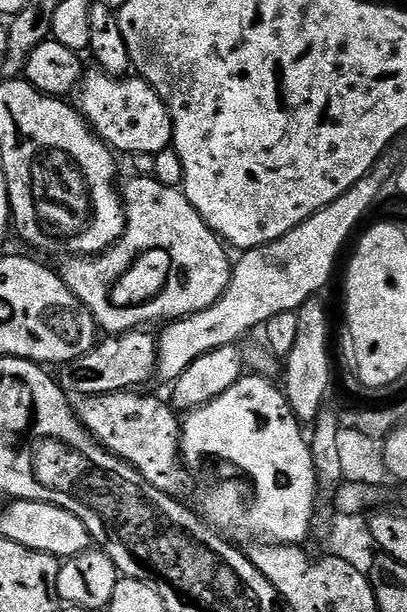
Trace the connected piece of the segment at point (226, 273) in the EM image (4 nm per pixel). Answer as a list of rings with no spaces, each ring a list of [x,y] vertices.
[[[147,178],[132,179],[122,187],[124,232],[120,240],[98,255],[65,258],[58,267],[64,284],[92,314],[97,328],[108,335],[210,309],[232,280],[234,263],[224,252],[225,244],[202,221],[183,190]]]

